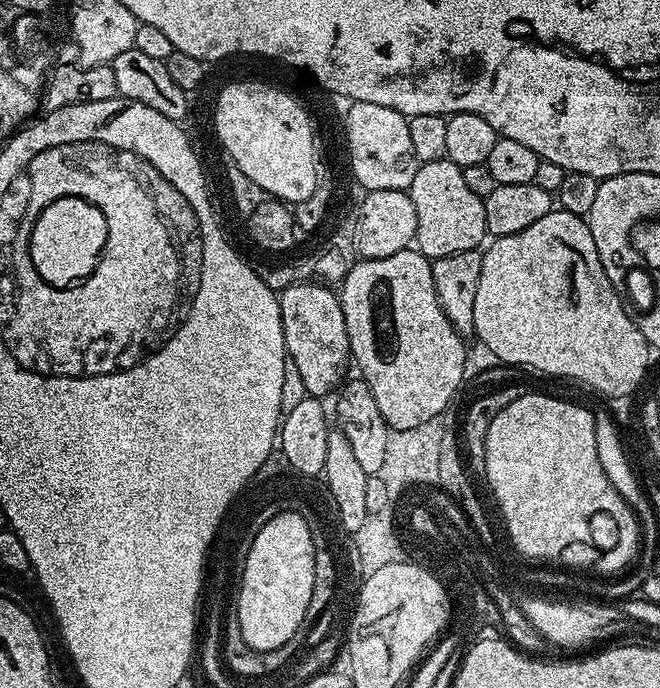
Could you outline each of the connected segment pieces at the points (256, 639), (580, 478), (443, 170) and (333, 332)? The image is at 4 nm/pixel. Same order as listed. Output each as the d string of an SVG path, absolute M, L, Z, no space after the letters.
M280 512L257 532L246 554L237 620L246 645L261 654L287 649L310 616L310 590L314 590L315 544L306 520L297 512Z
M529 390L490 422L483 475L488 476L492 496L504 515L510 544L520 544L522 551L546 558L552 566L593 568L593 573L610 574L606 572L616 572L633 562L641 543L641 528L631 506L610 484L598 462L594 422L593 413L580 404Z
M445 158L421 164L414 174L410 195L414 202L414 214L418 214L414 244L429 260L477 250L485 243L488 227L484 202L478 198L478 194L467 188L464 169L454 162Z
M320 282L298 283L279 293L287 357L297 366L308 395L316 399L329 397L339 389L352 360L339 295L324 286L327 285Z

